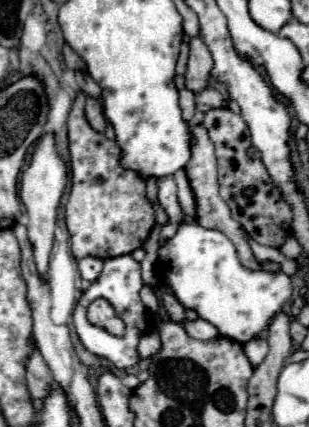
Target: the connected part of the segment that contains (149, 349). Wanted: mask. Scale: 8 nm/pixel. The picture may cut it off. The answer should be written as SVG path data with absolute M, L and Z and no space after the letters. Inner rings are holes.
M156 330L144 334L142 340L138 342L138 354L140 354L140 358L150 358L158 350L160 350L160 336L158 336Z

